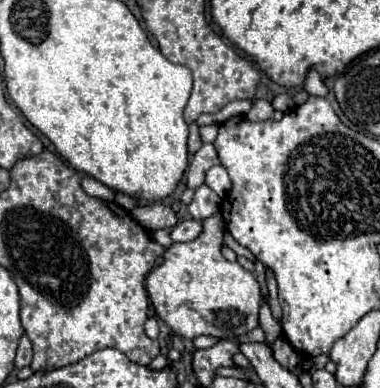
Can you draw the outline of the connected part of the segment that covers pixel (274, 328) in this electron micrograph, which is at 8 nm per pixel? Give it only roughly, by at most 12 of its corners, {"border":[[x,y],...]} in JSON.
{"border":[[268,302],[262,304],[266,338],[280,336],[280,324],[274,320]]}

